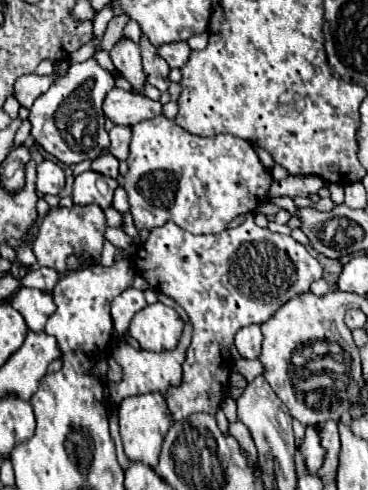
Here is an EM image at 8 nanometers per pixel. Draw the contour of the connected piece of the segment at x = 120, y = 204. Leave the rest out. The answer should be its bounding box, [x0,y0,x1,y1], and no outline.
[114,187,130,213]

